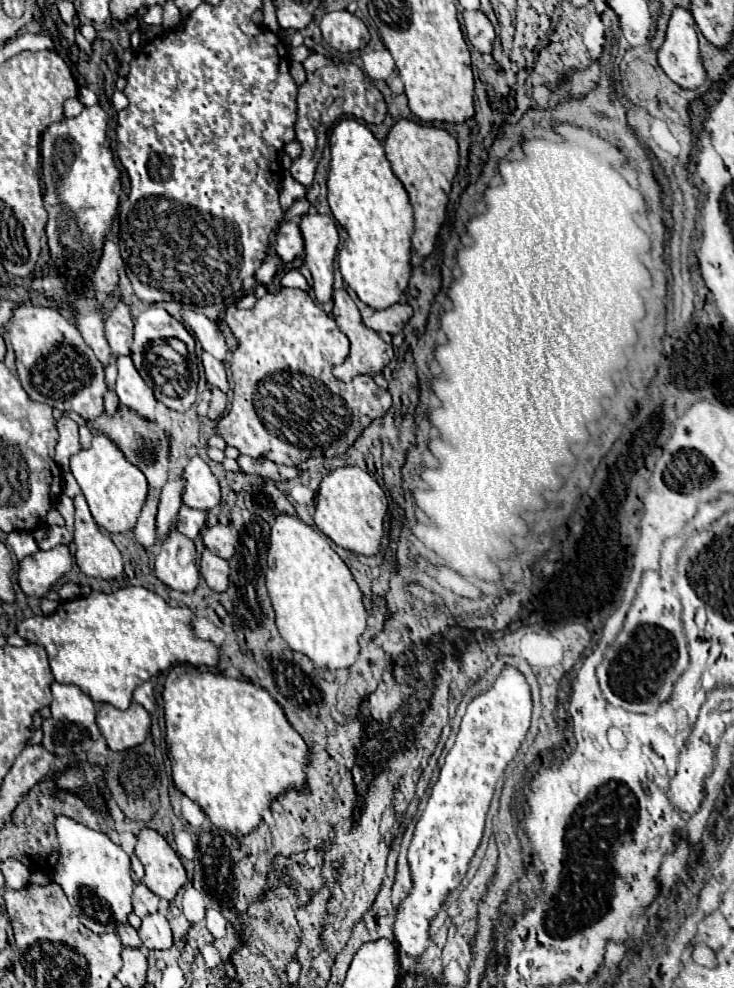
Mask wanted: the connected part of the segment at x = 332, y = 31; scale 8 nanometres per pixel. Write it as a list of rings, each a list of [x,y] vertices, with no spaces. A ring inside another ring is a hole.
[[[347,10],[329,12],[321,20],[323,40],[339,52],[355,52],[369,44],[371,36],[367,26]]]

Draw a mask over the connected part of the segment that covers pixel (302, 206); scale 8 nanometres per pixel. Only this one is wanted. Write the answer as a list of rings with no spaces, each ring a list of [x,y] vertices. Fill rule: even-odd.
[[[303,198],[303,200],[297,200],[287,212],[285,212],[285,218],[283,218],[283,222],[285,220],[291,220],[291,218],[301,218],[303,214],[307,214],[311,210],[311,204]]]

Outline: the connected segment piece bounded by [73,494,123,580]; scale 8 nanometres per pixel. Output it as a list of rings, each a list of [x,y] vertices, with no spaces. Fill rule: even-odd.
[[[83,494],[73,498],[75,502],[75,560],[85,576],[99,580],[113,580],[123,574],[123,556],[117,546],[95,524]]]

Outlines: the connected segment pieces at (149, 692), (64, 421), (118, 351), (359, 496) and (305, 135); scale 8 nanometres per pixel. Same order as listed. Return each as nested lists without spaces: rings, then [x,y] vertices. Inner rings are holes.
[[[151,682],[141,684],[141,686],[135,690],[133,698],[135,698],[135,702],[139,702],[145,710],[149,710],[149,712],[153,712],[153,710],[155,710],[155,700],[153,700],[153,684],[151,684]]]
[[[61,416],[57,420],[57,430],[59,430],[59,442],[55,450],[55,462],[63,468],[69,470],[69,458],[81,450],[79,444],[79,432],[77,432],[77,422],[71,418]]]
[[[119,302],[105,320],[105,338],[113,356],[127,356],[133,338],[133,318],[129,306]]]
[[[345,466],[329,472],[315,498],[315,524],[337,546],[363,556],[375,556],[381,548],[383,522],[387,516],[387,496],[383,488],[363,468]]]
[[[311,52],[311,56],[303,62],[303,66],[307,72],[307,82],[299,86],[299,96],[297,96],[299,116],[297,116],[297,124],[295,124],[297,142],[301,144],[303,152],[293,162],[291,174],[305,188],[311,188],[315,168],[319,162],[319,158],[317,158],[319,154],[315,154],[311,150],[315,150],[315,144],[317,144],[317,130],[321,126],[323,110],[331,104],[331,114],[333,114],[331,118],[333,120],[339,120],[343,116],[353,116],[353,118],[365,120],[367,124],[381,124],[387,114],[387,102],[385,102],[383,94],[375,88],[371,78],[367,74],[363,74],[361,68],[355,64],[333,64],[329,58]]]

